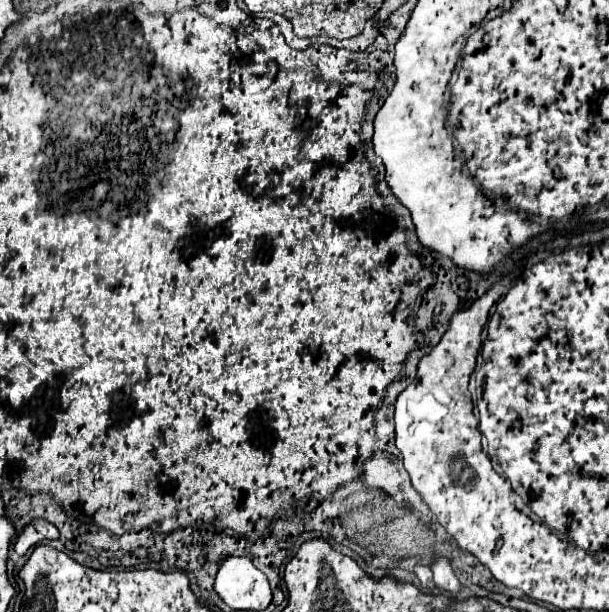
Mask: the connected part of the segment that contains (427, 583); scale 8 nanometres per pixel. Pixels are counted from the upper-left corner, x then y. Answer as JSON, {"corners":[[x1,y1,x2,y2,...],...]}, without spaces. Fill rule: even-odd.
{"corners":[[417,566,415,568,415,574,417,574,417,578,419,578,419,582,421,582,421,586,425,586,425,588,435,588,435,582,433,582,433,574,431,574,431,568,429,566]]}

